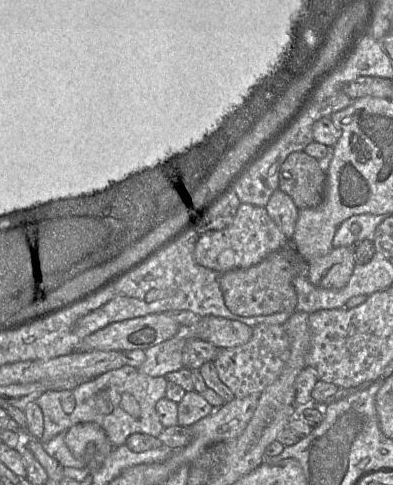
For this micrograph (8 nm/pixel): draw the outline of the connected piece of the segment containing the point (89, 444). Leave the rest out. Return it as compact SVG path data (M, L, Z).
M93 422L80 423L70 427L64 432L64 442L72 455L76 459L84 461L88 468L99 468L114 448L103 429Z

